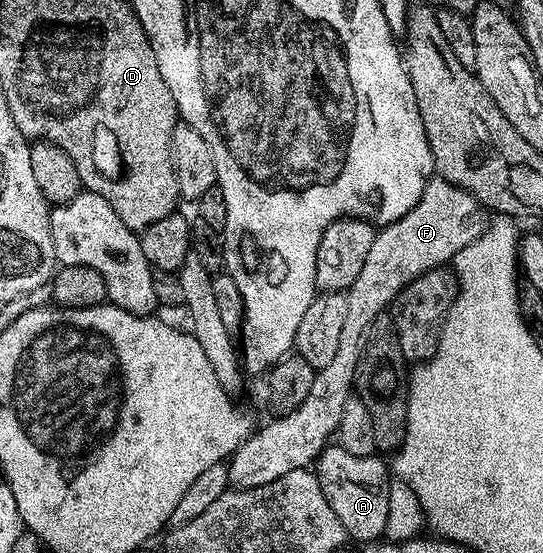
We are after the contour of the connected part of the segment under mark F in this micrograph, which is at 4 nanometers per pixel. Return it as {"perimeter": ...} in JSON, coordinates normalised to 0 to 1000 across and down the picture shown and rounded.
{"perimeter":[[[808,320],[790,324],[786,335],[777,342],[777,356],[770,356],[770,371],[755,378],[733,400],[709,403],[698,412],[689,429],[689,443],[681,443],[681,458],[674,458],[674,472],[667,477],[667,486],[659,492],[659,503],[652,506],[652,515],[645,515],[637,528],[637,575],[630,588],[630,602],[622,602],[622,631],[615,637],[615,646],[599,664],[587,665],[578,682],[578,696],[571,696],[571,711],[540,743],[517,749],[517,758],[501,758],[488,772],[473,770],[459,787],[453,799],[444,801],[438,814],[418,832],[420,870],[429,882],[451,888],[475,877],[497,877],[497,870],[512,870],[512,863],[527,863],[527,855],[556,852],[576,843],[575,835],[589,823],[589,814],[602,805],[617,788],[622,776],[622,761],[630,756],[630,740],[637,734],[637,725],[652,712],[652,694],[656,691],[656,665],[663,660],[663,649],[670,642],[670,624],[674,608],[680,604],[678,590],[713,564],[722,553],[722,546],[733,537],[733,530],[755,508],[762,508],[777,494],[801,490],[831,477],[845,454],[858,450],[875,432],[891,420],[895,409],[893,376],[886,373],[882,362],[873,358],[864,347],[853,345],[843,335],[831,333]]]}

